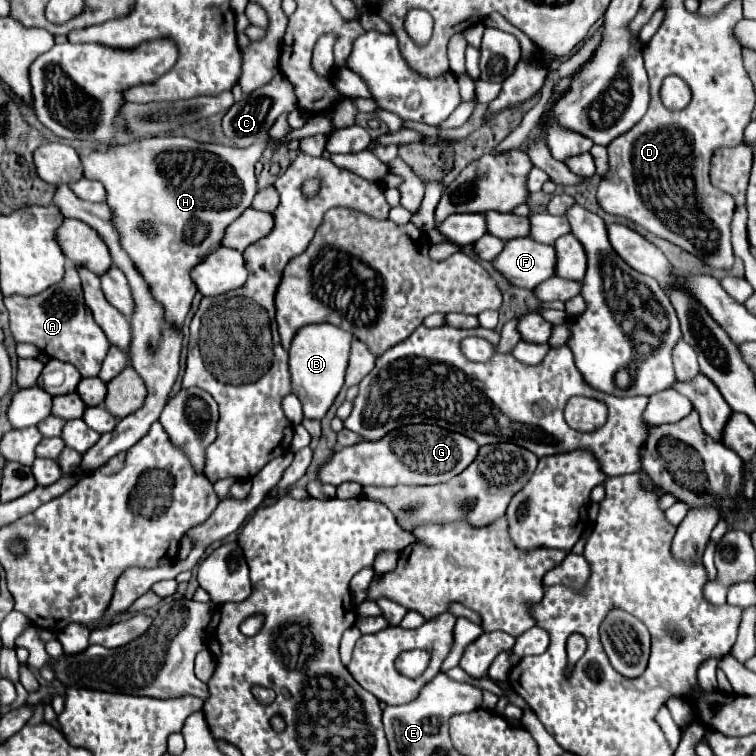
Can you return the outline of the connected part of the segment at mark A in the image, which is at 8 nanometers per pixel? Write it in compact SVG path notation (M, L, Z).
M68 262L64 278L52 288L46 288L38 296L6 296L4 306L10 312L10 332L16 342L34 344L48 358L70 362L80 374L98 374L102 360L110 348L102 328L94 322L92 312L84 304L80 276L74 264Z

